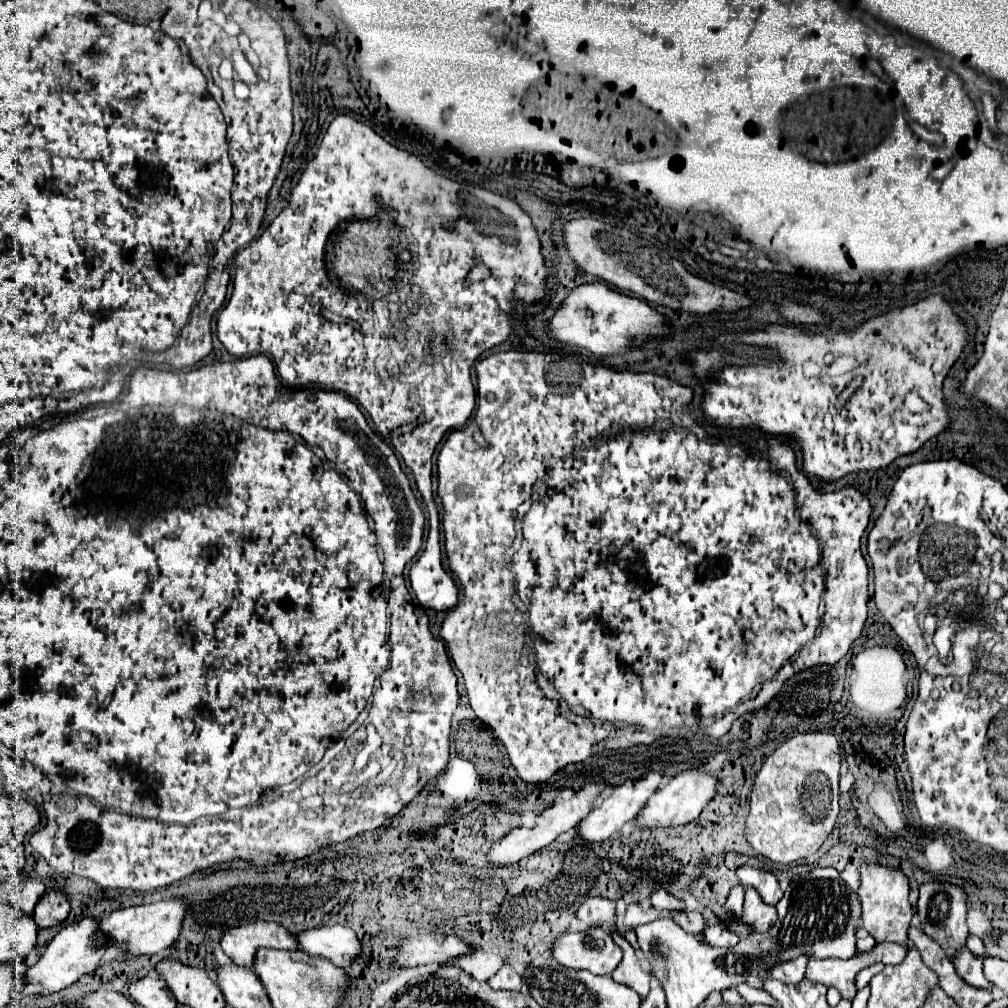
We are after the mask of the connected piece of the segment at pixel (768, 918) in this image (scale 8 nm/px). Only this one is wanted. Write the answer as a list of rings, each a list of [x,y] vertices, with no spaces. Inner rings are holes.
[[[748,888],[744,896],[744,912],[740,916],[740,922],[750,924],[756,932],[766,932],[776,918],[778,918],[776,908],[762,904],[762,898],[758,896],[758,892],[754,888]]]

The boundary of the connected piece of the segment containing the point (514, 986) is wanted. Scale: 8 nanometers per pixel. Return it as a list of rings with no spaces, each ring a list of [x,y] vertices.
[[[502,966],[490,980],[488,984],[494,988],[494,990],[520,990],[520,976],[514,972],[512,966]]]

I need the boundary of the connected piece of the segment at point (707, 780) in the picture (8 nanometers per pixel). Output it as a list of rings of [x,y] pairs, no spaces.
[[[686,770],[678,776],[674,776],[672,780],[668,780],[668,784],[664,784],[662,788],[658,788],[658,792],[654,792],[654,796],[648,798],[648,802],[644,804],[644,808],[638,814],[638,828],[670,828],[670,826],[684,826],[694,822],[700,812],[704,810],[704,806],[714,798],[716,794],[716,776],[712,774],[700,774],[698,770]]]

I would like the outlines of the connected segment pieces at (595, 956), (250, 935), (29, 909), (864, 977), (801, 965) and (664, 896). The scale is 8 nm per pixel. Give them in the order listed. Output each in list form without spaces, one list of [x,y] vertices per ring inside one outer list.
[[[590,928],[586,932],[562,934],[552,948],[552,958],[564,968],[606,976],[622,960],[622,950],[610,940],[606,930]]]
[[[248,922],[222,936],[222,950],[236,966],[252,968],[258,948],[298,950],[298,940],[276,922]]]
[[[28,878],[24,882],[20,882],[10,894],[8,894],[8,904],[14,906],[16,910],[32,916],[36,902],[42,898],[42,894],[46,892],[46,886],[42,884],[42,880],[36,878]]]
[[[874,964],[874,966],[870,966],[870,968],[864,968],[864,970],[856,976],[856,986],[858,986],[858,990],[864,988],[864,986],[868,986],[870,980],[872,980],[882,968],[884,968],[882,964]]]
[[[800,956],[796,960],[780,964],[778,968],[772,968],[770,976],[784,984],[798,984],[806,974],[806,964],[808,964],[808,956]]]
[[[658,888],[658,892],[652,896],[652,906],[658,910],[686,910],[686,904],[672,894],[668,894],[664,888]]]

